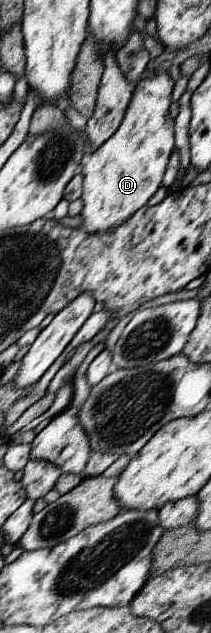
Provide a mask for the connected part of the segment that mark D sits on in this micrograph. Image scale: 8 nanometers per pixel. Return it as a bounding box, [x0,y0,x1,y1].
[80,70,175,233]

